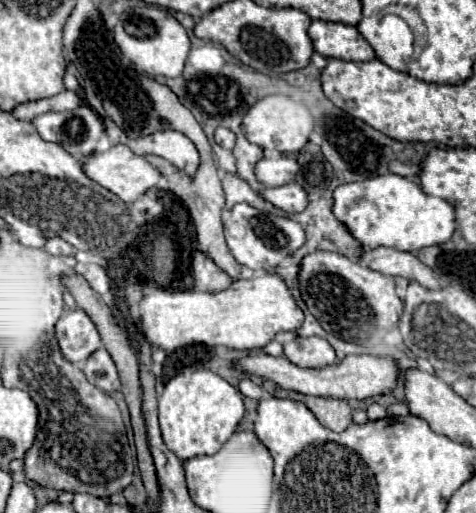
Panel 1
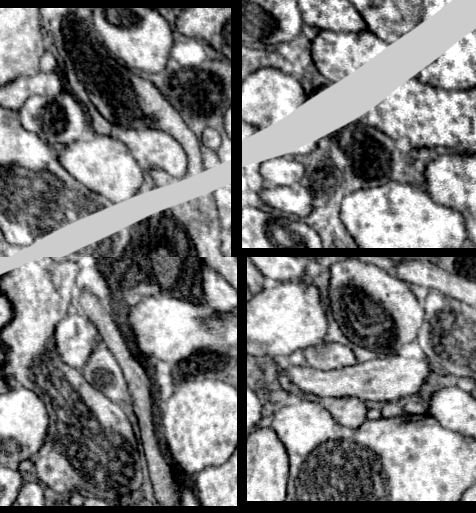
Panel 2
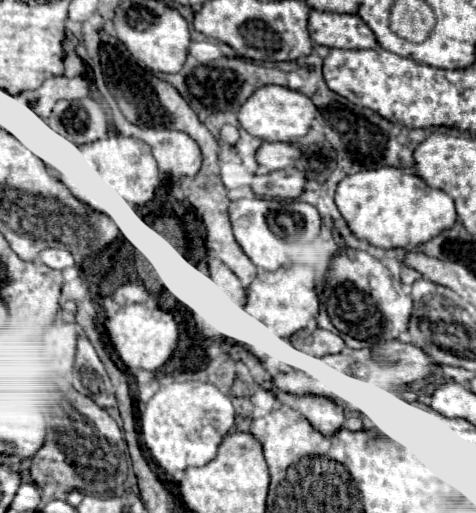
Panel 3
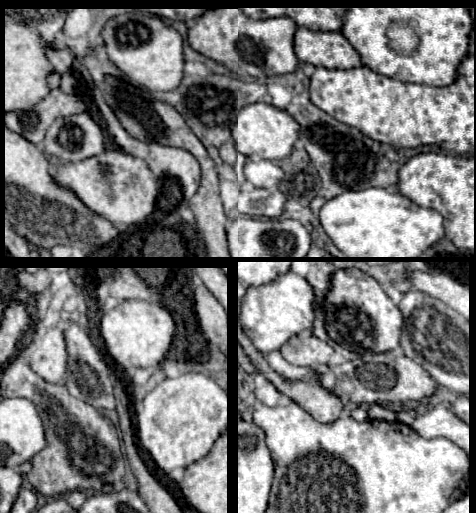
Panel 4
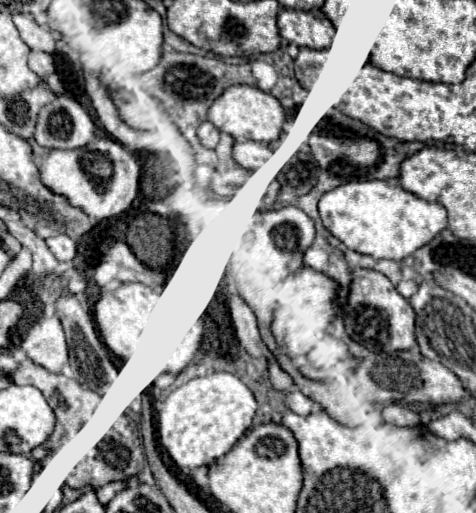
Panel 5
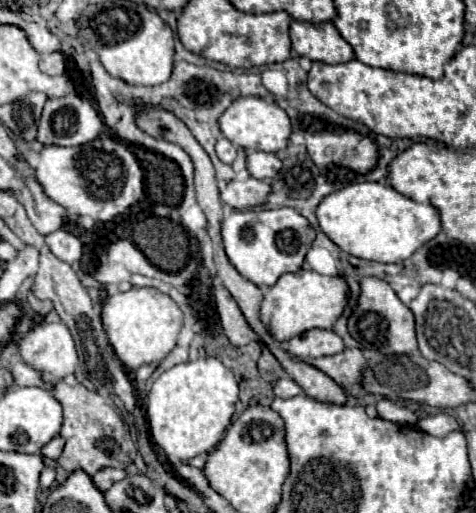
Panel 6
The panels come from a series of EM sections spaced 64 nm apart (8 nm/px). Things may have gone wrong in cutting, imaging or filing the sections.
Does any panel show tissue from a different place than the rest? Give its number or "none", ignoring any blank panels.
none

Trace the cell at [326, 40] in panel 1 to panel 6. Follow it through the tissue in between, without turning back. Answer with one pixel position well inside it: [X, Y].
[321, 43]

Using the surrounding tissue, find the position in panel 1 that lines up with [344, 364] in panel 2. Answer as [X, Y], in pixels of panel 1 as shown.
[326, 358]

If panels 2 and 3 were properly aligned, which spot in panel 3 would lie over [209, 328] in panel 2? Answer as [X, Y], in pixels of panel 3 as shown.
[190, 332]

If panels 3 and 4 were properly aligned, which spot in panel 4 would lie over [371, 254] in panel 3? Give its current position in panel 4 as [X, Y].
[357, 267]

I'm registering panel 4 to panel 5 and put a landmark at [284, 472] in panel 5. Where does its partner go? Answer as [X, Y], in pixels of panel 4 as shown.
[260, 464]

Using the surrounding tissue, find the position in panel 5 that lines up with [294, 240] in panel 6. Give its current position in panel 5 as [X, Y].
[295, 238]

